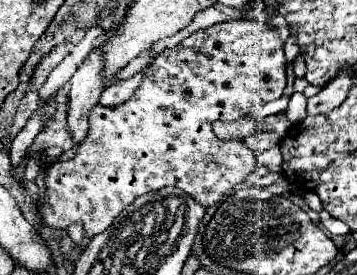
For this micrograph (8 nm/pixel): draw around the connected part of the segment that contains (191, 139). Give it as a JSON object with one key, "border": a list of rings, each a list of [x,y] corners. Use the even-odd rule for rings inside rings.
{"border":[[[258,20],[220,22],[210,28],[196,30],[184,40],[184,44],[164,50],[144,70],[144,78],[128,102],[114,108],[100,104],[92,108],[88,118],[88,136],[78,148],[78,154],[72,160],[58,162],[56,166],[52,164],[46,170],[46,192],[38,202],[40,220],[54,230],[68,230],[72,224],[80,222],[84,234],[94,238],[104,232],[114,218],[134,202],[134,198],[166,186],[184,190],[204,208],[222,202],[238,184],[246,182],[246,176],[258,166],[258,158],[240,138],[220,140],[212,130],[212,122],[234,122],[254,106],[280,98],[286,86],[286,74],[272,74],[272,68],[280,68],[280,62],[284,70],[284,44],[266,22]],[[226,92],[232,92],[234,100],[226,102]]]}

